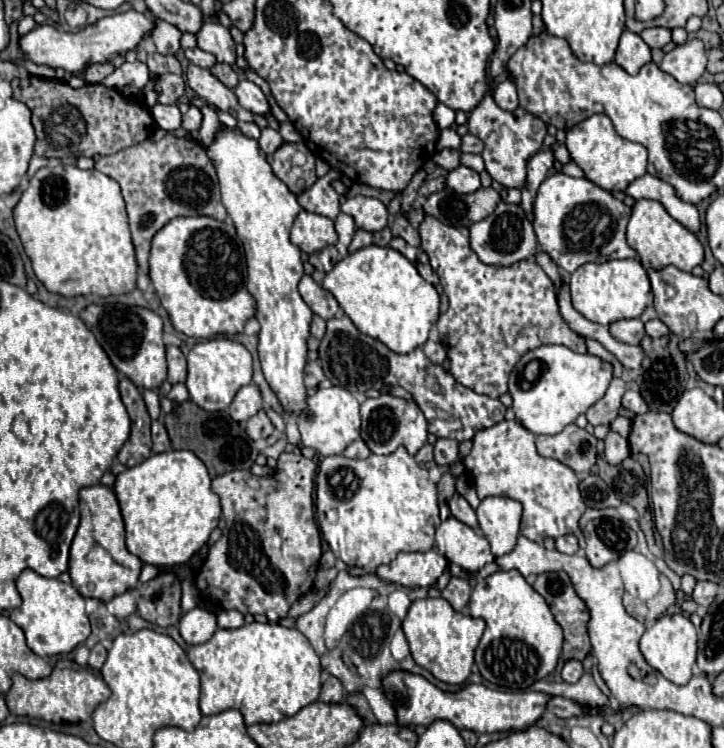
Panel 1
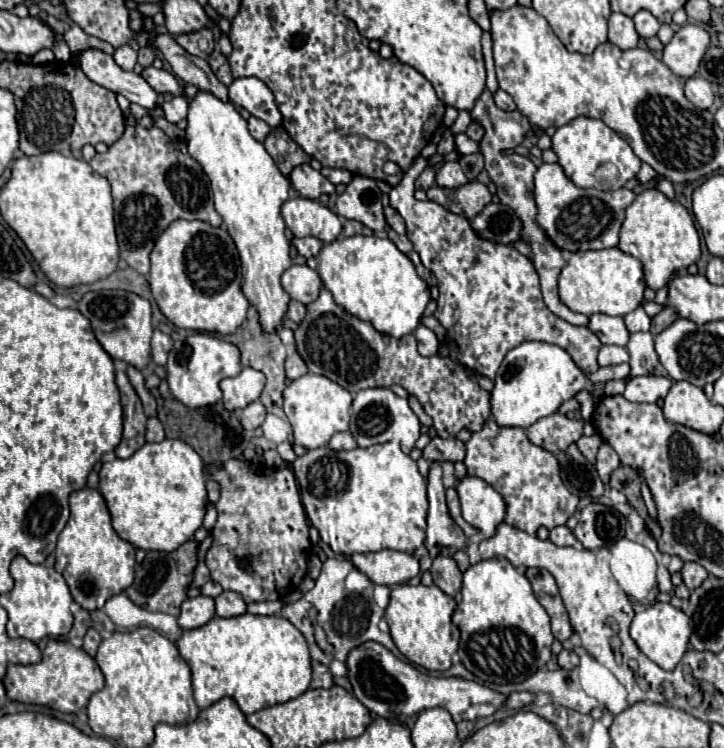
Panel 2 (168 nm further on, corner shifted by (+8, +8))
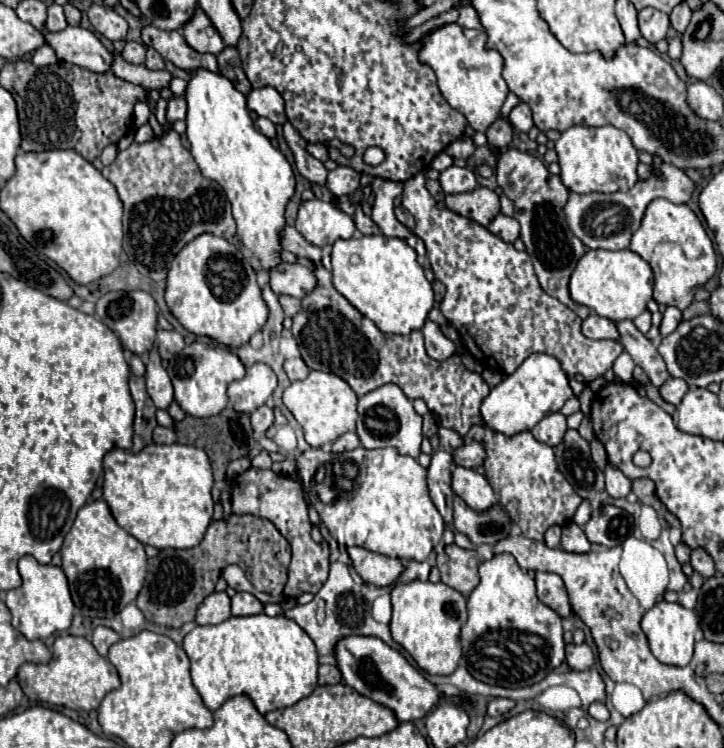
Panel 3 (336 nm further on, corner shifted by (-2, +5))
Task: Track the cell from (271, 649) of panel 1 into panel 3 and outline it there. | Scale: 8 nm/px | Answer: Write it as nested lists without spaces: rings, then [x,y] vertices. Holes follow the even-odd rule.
[[[254,614],[254,616],[232,616],[216,626],[196,626],[192,632],[184,636],[182,644],[184,652],[190,658],[192,666],[192,682],[202,696],[208,710],[218,710],[224,700],[236,694],[246,694],[260,714],[268,714],[278,708],[294,706],[298,700],[312,694],[316,688],[316,676],[318,676],[318,654],[314,642],[308,638],[308,634],[290,618],[286,616],[266,616],[266,614]]]

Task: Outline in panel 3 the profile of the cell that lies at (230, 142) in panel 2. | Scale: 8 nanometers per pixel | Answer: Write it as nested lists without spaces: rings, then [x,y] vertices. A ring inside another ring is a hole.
[[[196,68],[188,80],[184,100],[188,104],[186,138],[202,176],[218,182],[226,192],[244,248],[260,258],[262,268],[268,270],[276,266],[280,230],[286,222],[284,208],[296,186],[292,166],[284,154],[254,128],[246,108],[246,96],[240,94],[226,76]]]

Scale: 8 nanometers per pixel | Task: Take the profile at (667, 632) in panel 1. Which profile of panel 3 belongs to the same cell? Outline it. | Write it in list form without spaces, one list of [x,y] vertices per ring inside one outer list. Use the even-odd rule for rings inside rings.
[[[666,600],[654,604],[642,618],[642,630],[648,636],[650,650],[652,654],[672,666],[686,666],[694,654],[694,634],[698,630],[698,620],[696,614],[680,604],[670,604]]]

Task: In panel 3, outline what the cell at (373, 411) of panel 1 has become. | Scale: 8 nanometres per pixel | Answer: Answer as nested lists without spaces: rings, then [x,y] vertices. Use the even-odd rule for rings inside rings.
[[[384,384],[362,398],[358,398],[358,422],[356,434],[364,448],[386,448],[394,446],[400,454],[418,458],[420,442],[422,442],[422,416],[418,416],[412,408],[412,400],[396,384]]]

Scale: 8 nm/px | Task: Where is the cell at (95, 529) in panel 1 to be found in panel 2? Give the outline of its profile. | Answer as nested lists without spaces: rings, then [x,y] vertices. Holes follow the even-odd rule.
[[[78,489],[70,495],[70,519],[58,537],[56,571],[66,579],[76,603],[84,609],[100,609],[108,597],[122,593],[134,581],[136,551],[112,529],[110,513],[98,489]]]

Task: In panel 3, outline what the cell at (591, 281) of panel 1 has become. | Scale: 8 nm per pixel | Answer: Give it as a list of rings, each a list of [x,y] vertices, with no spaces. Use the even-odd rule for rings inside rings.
[[[588,250],[570,278],[570,296],[574,302],[592,308],[598,316],[608,320],[634,320],[646,310],[648,300],[652,298],[652,280],[654,275],[648,262],[644,262],[632,250]]]

